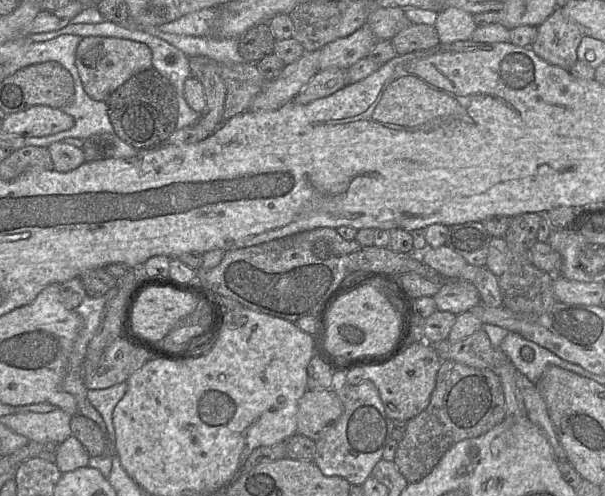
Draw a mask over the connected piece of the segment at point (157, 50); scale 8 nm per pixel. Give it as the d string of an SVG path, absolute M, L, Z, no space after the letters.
M107 21L99 24L68 24L60 30L36 33L27 37L35 42L45 42L62 35L126 39L143 43L150 48L152 68L130 77L105 100L114 132L125 143L136 149L154 148L163 145L176 130L197 121L199 114L190 108L184 98L184 84L191 76L189 57L172 44L154 36L149 30L134 26L131 22L128 23L128 27Z

